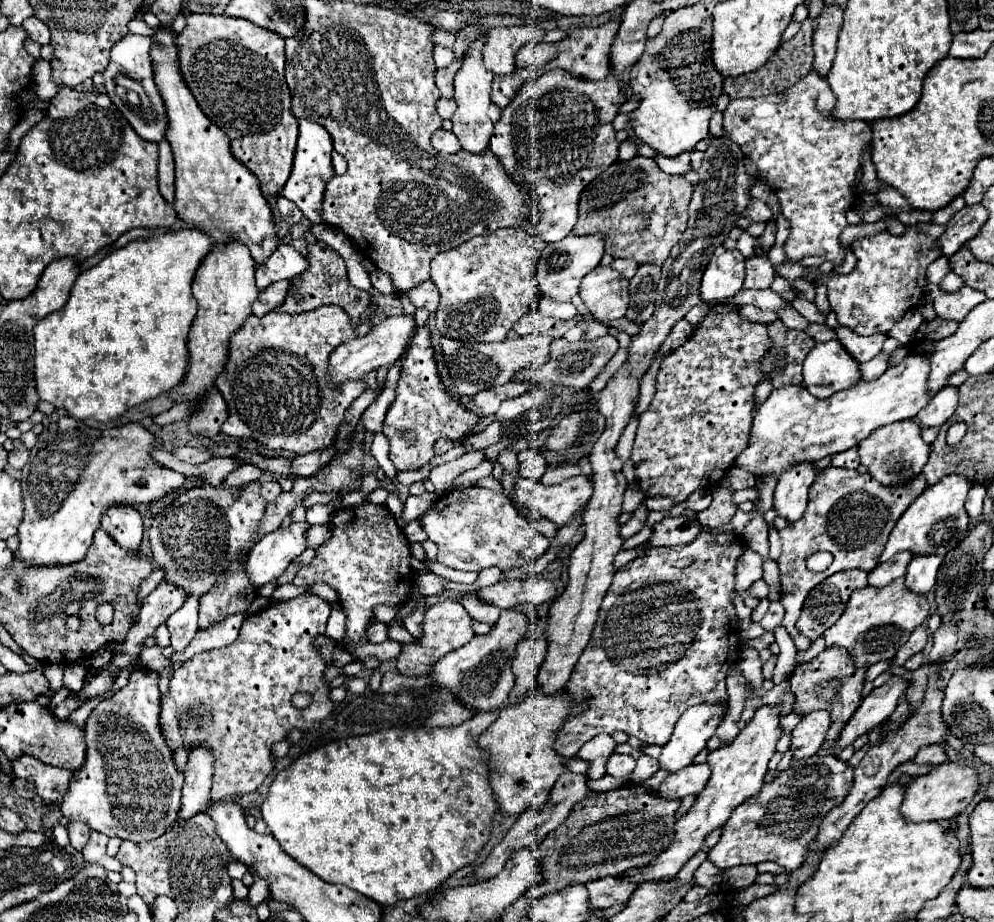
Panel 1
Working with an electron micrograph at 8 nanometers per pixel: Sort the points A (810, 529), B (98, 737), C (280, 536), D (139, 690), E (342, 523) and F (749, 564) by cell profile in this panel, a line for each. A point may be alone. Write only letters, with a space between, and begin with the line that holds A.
A
B D
C
E
F

